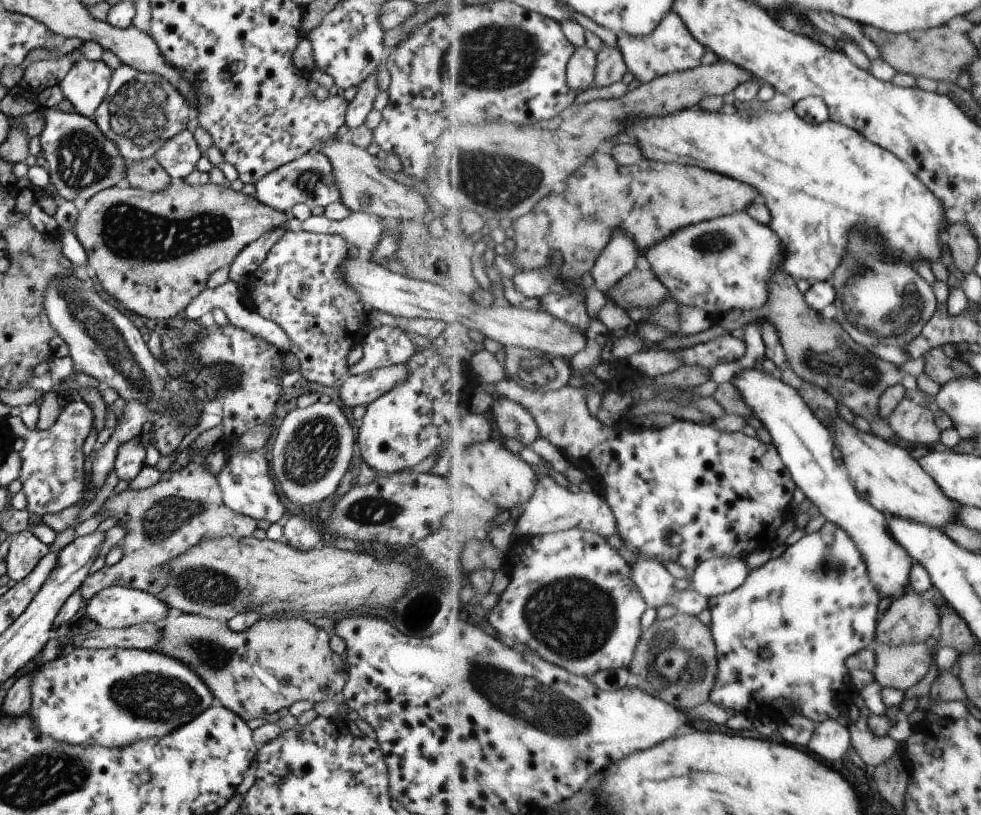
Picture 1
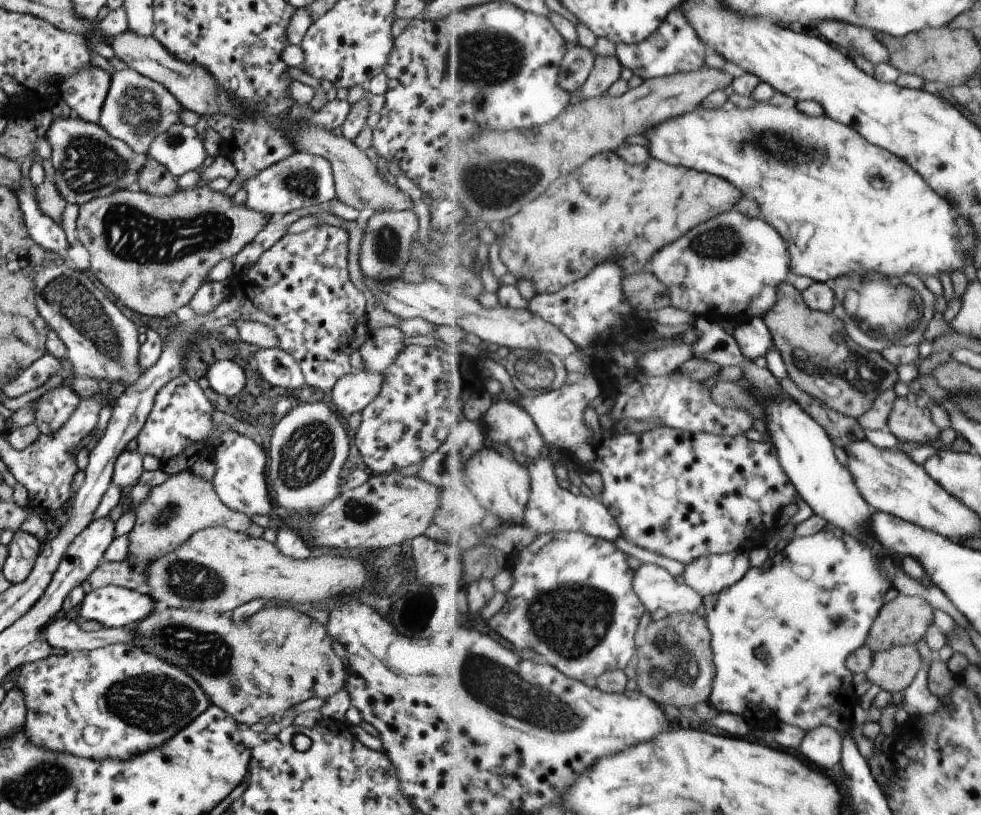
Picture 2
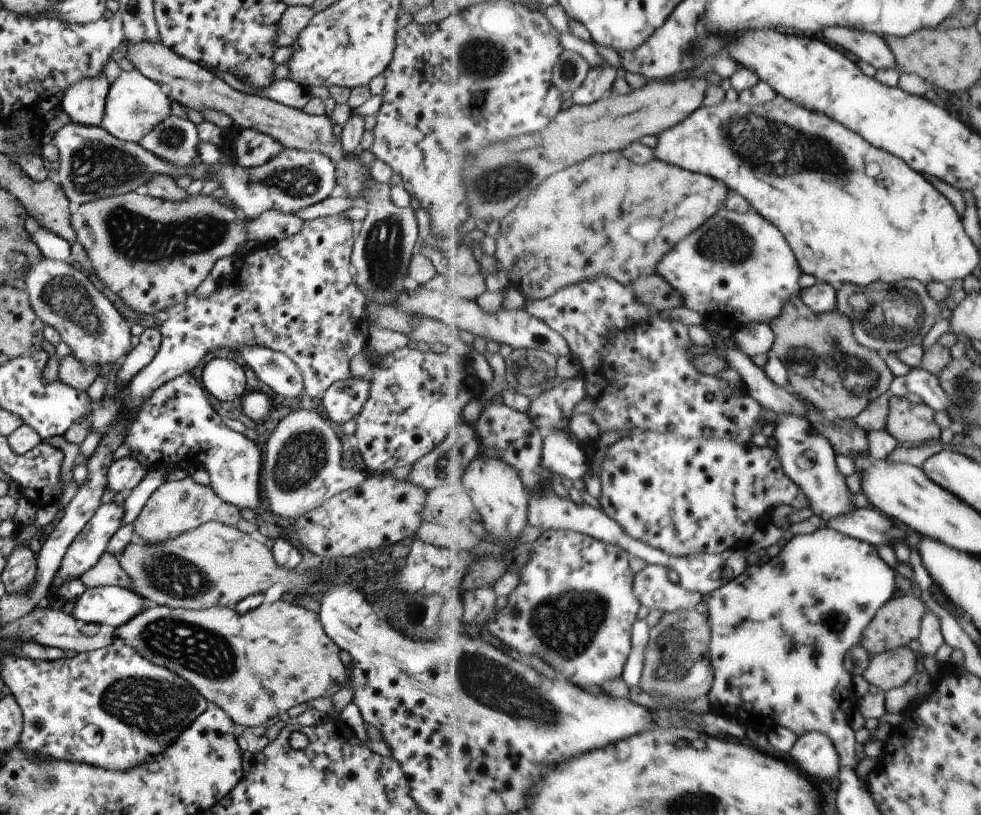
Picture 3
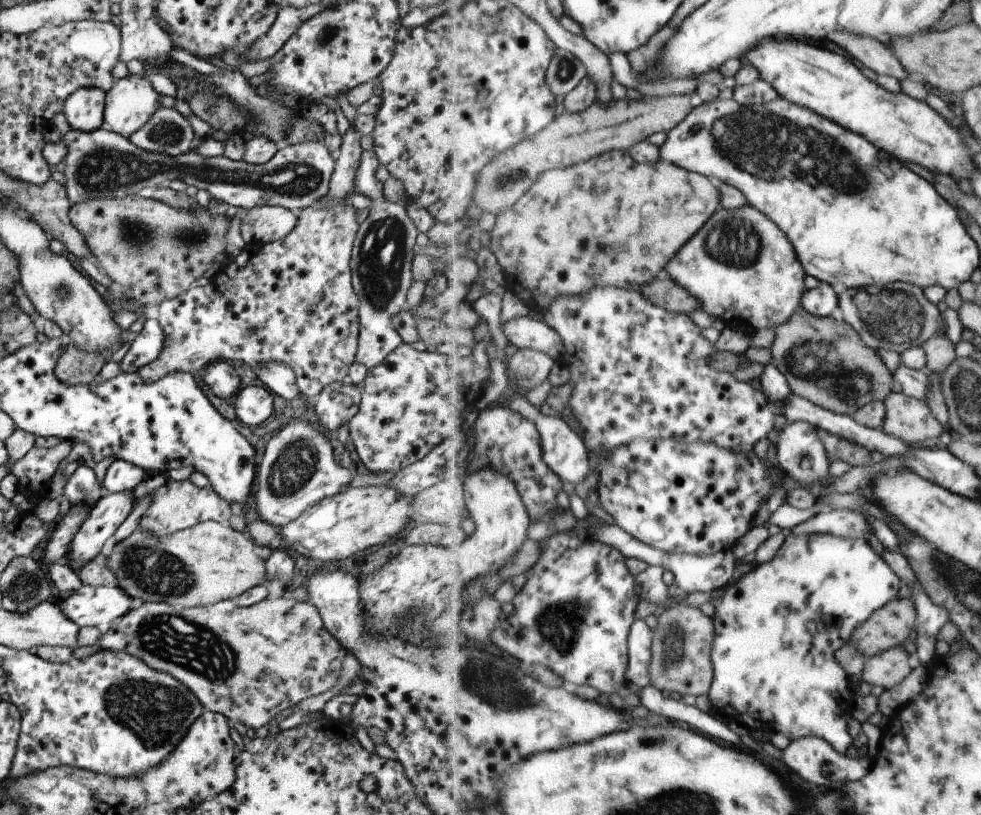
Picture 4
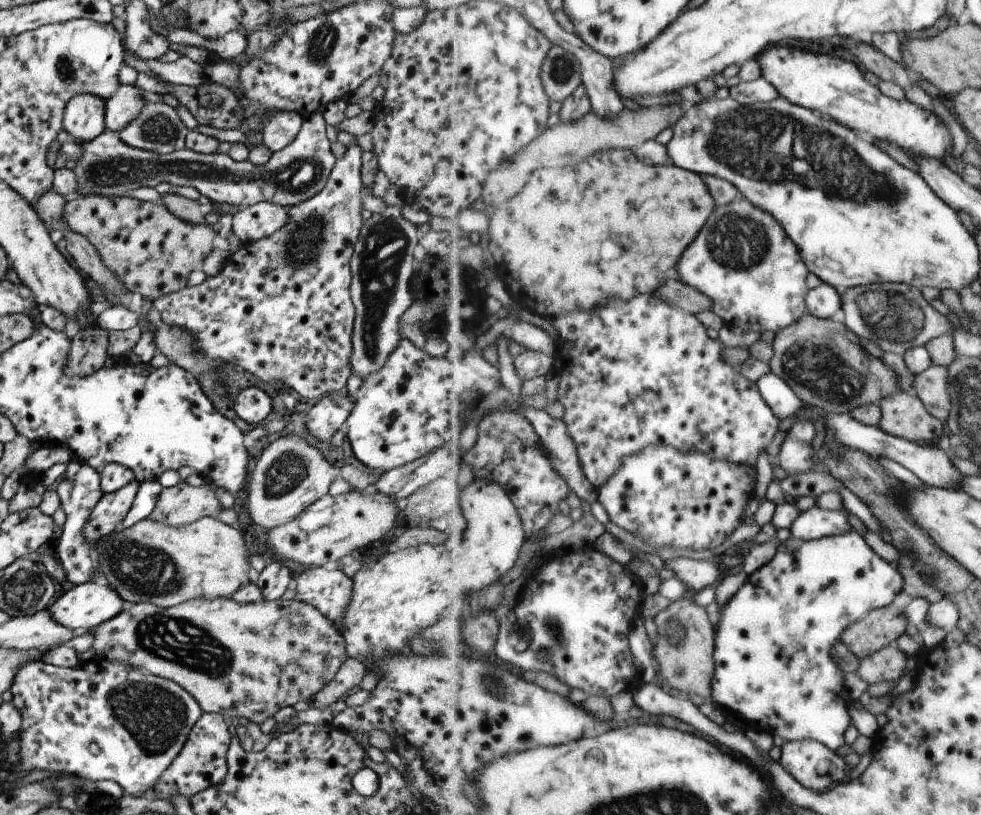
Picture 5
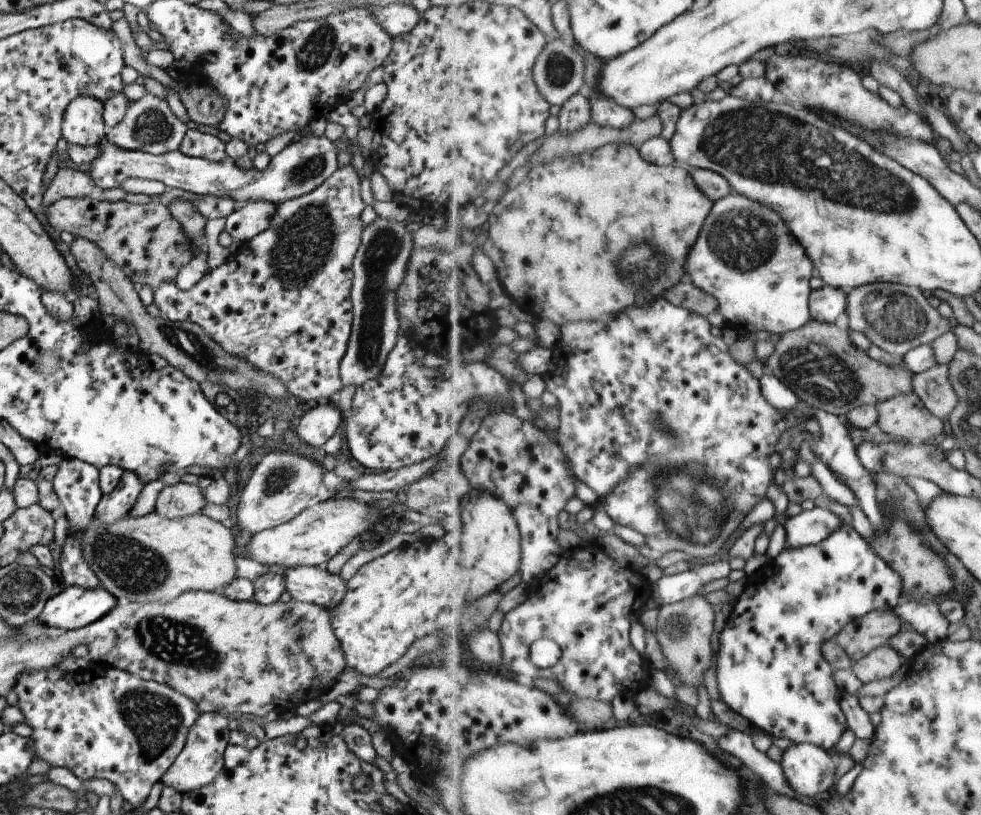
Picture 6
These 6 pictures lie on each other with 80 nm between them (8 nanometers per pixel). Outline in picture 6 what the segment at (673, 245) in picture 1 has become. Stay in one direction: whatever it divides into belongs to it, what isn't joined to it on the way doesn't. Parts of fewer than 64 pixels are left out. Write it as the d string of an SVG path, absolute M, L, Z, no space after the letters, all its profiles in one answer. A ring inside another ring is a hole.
M733 191L729 196L726 196L715 203L712 212L709 213L709 216L705 221L704 228L700 232L700 237L697 239L696 245L692 248L692 252L689 253L686 266L686 272L692 283L699 288L702 288L705 292L715 296L719 301L718 311L726 318L728 325L740 331L748 331L749 333L752 333L759 332L759 330L765 330L765 332L782 336L789 331L804 327L813 320L809 297L813 290L810 282L816 274L815 262L813 262L812 258L809 258L805 248L793 238L789 226L785 224L785 220L783 220L773 208L763 206L763 204L759 204L759 202L753 202L753 200L749 200L749 198L741 193Z

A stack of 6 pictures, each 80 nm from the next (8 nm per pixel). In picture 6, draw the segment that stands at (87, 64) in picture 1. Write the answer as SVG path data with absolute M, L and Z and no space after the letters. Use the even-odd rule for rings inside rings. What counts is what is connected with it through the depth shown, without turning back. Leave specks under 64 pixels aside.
M85 95L74 98L63 111L61 128L67 145L97 145L107 133L102 119L102 103Z

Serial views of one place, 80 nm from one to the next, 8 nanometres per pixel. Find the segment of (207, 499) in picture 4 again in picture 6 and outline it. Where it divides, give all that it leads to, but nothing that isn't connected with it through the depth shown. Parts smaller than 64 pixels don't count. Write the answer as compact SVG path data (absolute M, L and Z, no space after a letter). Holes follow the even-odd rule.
M179 481L174 486L164 486L159 491L159 494L156 496L154 511L164 519L182 519L183 517L199 513L199 510L207 503L203 493L196 484L192 485Z

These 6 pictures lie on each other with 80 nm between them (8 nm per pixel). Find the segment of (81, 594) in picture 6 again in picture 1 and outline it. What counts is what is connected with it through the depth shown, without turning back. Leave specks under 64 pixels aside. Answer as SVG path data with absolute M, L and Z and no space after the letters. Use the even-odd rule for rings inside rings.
M109 587L96 592L83 606L84 618L96 622L98 628L124 629L139 623L161 622L168 613L169 607L151 593L127 587Z

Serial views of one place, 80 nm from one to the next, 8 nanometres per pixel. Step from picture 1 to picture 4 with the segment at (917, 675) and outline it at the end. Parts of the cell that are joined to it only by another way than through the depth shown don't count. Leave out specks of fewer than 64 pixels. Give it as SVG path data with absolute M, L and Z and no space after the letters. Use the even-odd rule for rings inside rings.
M899 645L867 659L862 680L872 686L882 686L883 689L901 684L913 672L909 655L907 650Z

